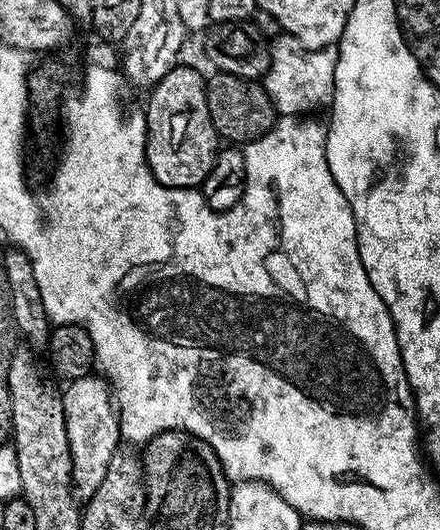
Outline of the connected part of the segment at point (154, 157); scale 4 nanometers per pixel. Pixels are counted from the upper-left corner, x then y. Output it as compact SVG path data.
M176 64L150 90L147 101L147 165L151 174L167 189L202 186L221 148L221 138L209 119L207 83L204 74Z

